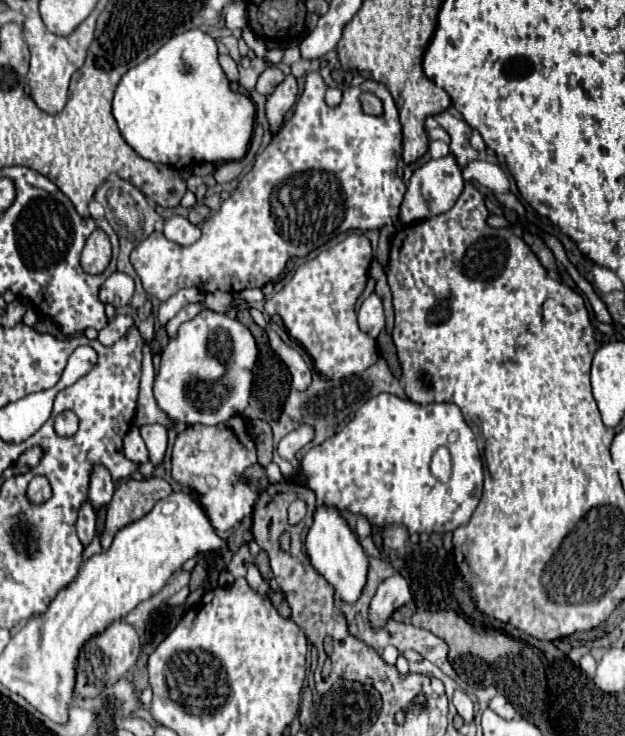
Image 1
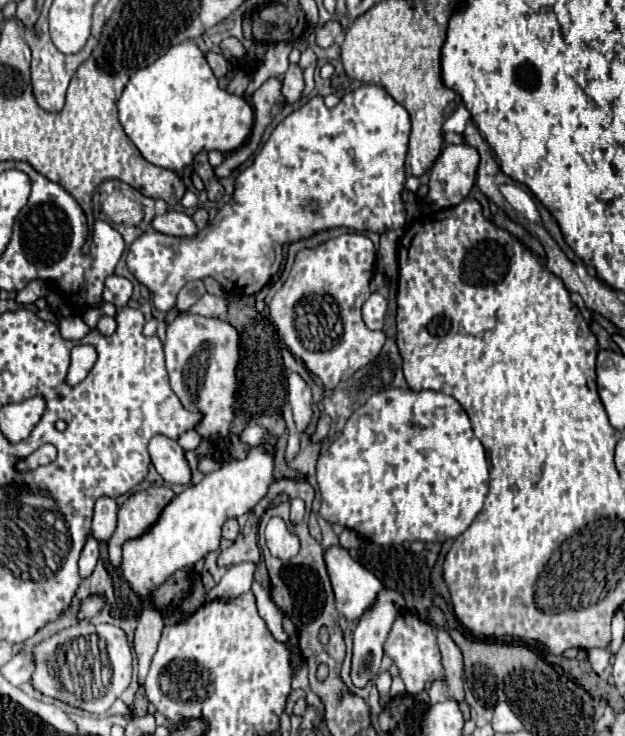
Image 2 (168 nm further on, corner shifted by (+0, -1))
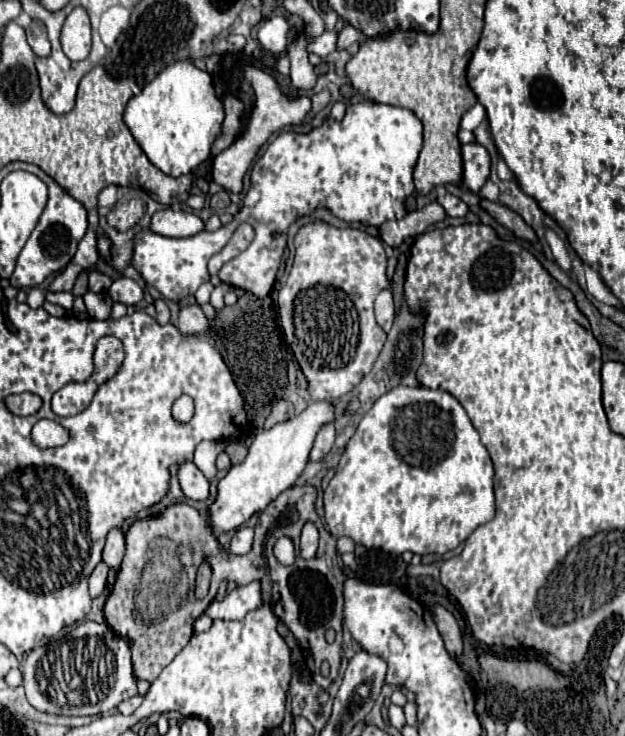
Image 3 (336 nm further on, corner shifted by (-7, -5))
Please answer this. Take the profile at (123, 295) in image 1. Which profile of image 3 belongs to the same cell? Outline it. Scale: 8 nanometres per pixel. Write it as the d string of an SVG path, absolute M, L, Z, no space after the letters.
M125 276L117 278L107 290L107 294L111 296L113 302L121 302L125 306L133 306L143 300L143 288L135 280Z

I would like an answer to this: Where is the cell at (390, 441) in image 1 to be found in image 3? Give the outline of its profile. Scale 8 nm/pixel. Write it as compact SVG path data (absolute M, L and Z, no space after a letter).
M397 386L383 394L373 408L363 416L363 420L357 426L355 436L349 440L341 462L335 470L335 476L331 478L327 490L325 490L325 520L329 526L329 532L333 536L349 536L355 540L355 544L363 544L367 548L379 548L389 554L403 554L403 552L413 552L413 554L445 554L447 550L455 550L467 536L481 524L489 522L495 516L495 496L493 496L493 464L487 454L487 448L481 444L477 430L473 428L467 412L463 406L443 390L429 390L425 386Z

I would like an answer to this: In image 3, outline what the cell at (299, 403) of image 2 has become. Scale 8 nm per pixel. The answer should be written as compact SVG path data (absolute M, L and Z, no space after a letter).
M323 426L323 430L319 430L319 434L315 438L315 444L313 444L313 450L311 450L311 460L313 462L323 460L331 452L333 442L335 442L335 428Z

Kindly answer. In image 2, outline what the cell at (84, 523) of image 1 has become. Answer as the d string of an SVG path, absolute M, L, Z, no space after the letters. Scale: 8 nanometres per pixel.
M88 534L82 554L80 554L80 574L88 576L94 570L96 562L98 562L98 540L92 534Z

